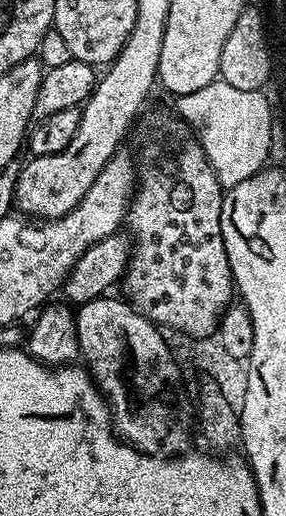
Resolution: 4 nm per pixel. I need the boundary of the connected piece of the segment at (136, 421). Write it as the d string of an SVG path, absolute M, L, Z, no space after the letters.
M110 297L91 299L88 303L79 304L75 308L76 337L80 346L79 358L91 375L92 382L100 388L100 394L106 397L112 413L113 428L123 442L141 451L143 455L179 456L191 448L188 446L191 445L192 439L182 424L172 420L172 403L166 396L159 395L160 387L156 384L159 379L164 383L170 382L180 371L167 341L164 340L165 332L123 298L120 298L121 300L108 298Z

